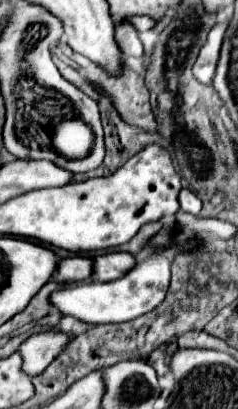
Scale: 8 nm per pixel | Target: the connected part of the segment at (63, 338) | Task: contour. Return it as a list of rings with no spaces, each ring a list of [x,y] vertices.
[[[45,330],[29,336],[19,348],[23,354],[23,370],[29,376],[41,374],[57,358],[57,354],[65,350],[67,344],[69,336],[57,330]]]

